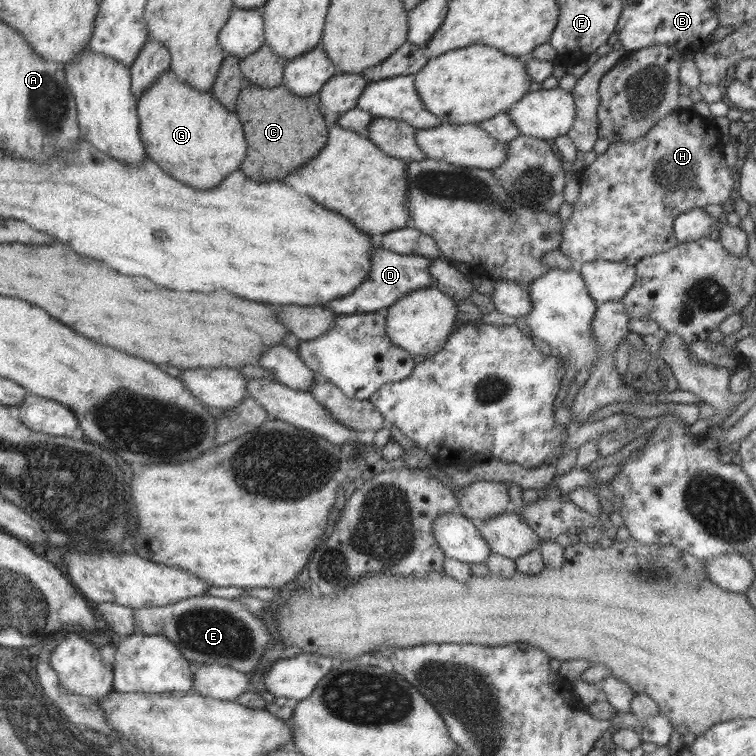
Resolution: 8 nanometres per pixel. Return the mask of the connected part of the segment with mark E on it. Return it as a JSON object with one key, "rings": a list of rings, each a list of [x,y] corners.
{"rings":[[[188,596],[173,604],[134,608],[132,619],[135,630],[147,635],[165,636],[195,664],[217,663],[245,674],[257,664],[271,640],[261,620],[241,603],[215,596]]]}

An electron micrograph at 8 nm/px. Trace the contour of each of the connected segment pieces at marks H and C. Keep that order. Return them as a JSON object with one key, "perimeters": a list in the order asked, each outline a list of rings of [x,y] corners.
{"perimeters":[[[[691,107],[690,108],[678,108],[671,114],[665,116],[661,120],[655,123],[655,126],[646,132],[643,136],[640,136],[633,142],[613,142],[610,143],[607,149],[603,153],[599,153],[595,160],[591,164],[584,167],[581,172],[577,173],[579,194],[577,200],[572,204],[572,213],[567,223],[563,226],[563,232],[561,236],[561,242],[559,251],[567,256],[571,262],[575,265],[582,262],[592,260],[608,260],[614,263],[623,263],[627,266],[634,265],[640,258],[649,256],[655,253],[665,252],[668,248],[673,248],[679,241],[675,239],[673,235],[673,221],[679,213],[690,211],[697,207],[703,207],[707,204],[721,204],[729,197],[729,191],[733,186],[731,179],[734,170],[725,165],[723,161],[723,142],[720,139],[720,132],[718,131],[711,118],[704,118],[698,115]]],[[[244,82],[234,110],[247,143],[238,169],[254,181],[263,181],[263,176],[265,180],[280,180],[283,175],[305,164],[327,140],[329,125],[318,106],[318,94],[303,98],[291,94],[282,84],[275,88],[260,88]]]]}

